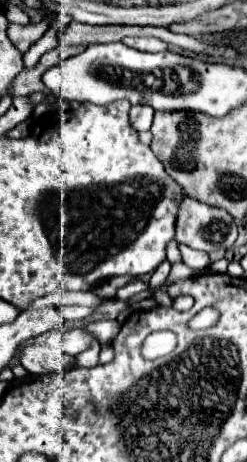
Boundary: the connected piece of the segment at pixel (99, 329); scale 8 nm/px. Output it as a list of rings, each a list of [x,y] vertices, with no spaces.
[[[103,319],[89,323],[85,329],[98,337],[100,345],[104,345],[110,344],[114,340],[121,329],[121,325],[117,320]]]

